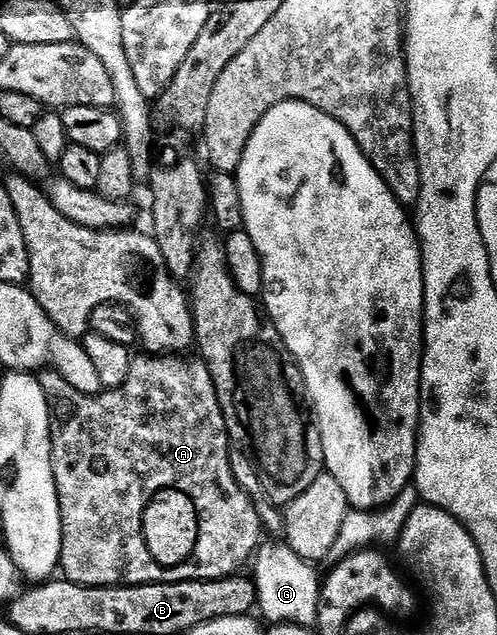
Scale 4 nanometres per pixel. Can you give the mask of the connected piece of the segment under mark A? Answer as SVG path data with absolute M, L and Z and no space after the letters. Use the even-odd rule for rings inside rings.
M142 357L136 358L131 364L131 372L125 382L114 389L104 390L98 395L86 395L79 393L77 389L69 385L64 377L55 369L47 369L38 376L41 389L47 398L47 404L51 410L51 460L55 470L55 484L57 485L57 497L61 509L61 525L63 526L63 552L59 558L62 578L68 583L80 583L82 587L125 587L141 585L142 583L182 583L184 579L230 579L233 575L242 572L243 567L250 564L257 550L263 543L265 535L263 523L257 513L251 498L237 485L231 468L230 452L231 442L227 426L225 425L224 413L217 397L217 389L213 385L213 377L209 373L206 363L181 363L177 357ZM131 471L143 471L147 479L155 475L155 483L159 483L157 493L182 494L193 501L194 508L199 511L201 527L195 530L192 536L193 553L189 562L180 567L166 567L153 559L152 553L145 539L145 533L141 535L127 535L127 519L135 523L135 519L145 517L143 503L131 503Z

